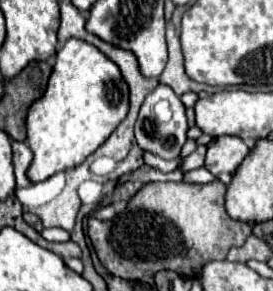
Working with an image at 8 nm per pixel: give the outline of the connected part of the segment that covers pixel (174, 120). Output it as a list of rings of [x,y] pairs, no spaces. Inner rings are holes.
[[[157,86],[143,102],[141,106],[141,112],[139,112],[139,118],[135,122],[135,138],[137,138],[137,144],[141,150],[145,152],[151,152],[151,154],[157,154],[165,160],[173,160],[173,158],[179,158],[181,154],[181,148],[187,140],[187,130],[189,130],[189,124],[187,124],[187,116],[185,116],[185,106],[181,102],[181,98],[169,88],[169,86]],[[159,102],[167,102],[169,104],[169,114],[161,116],[157,112],[157,104]]]

